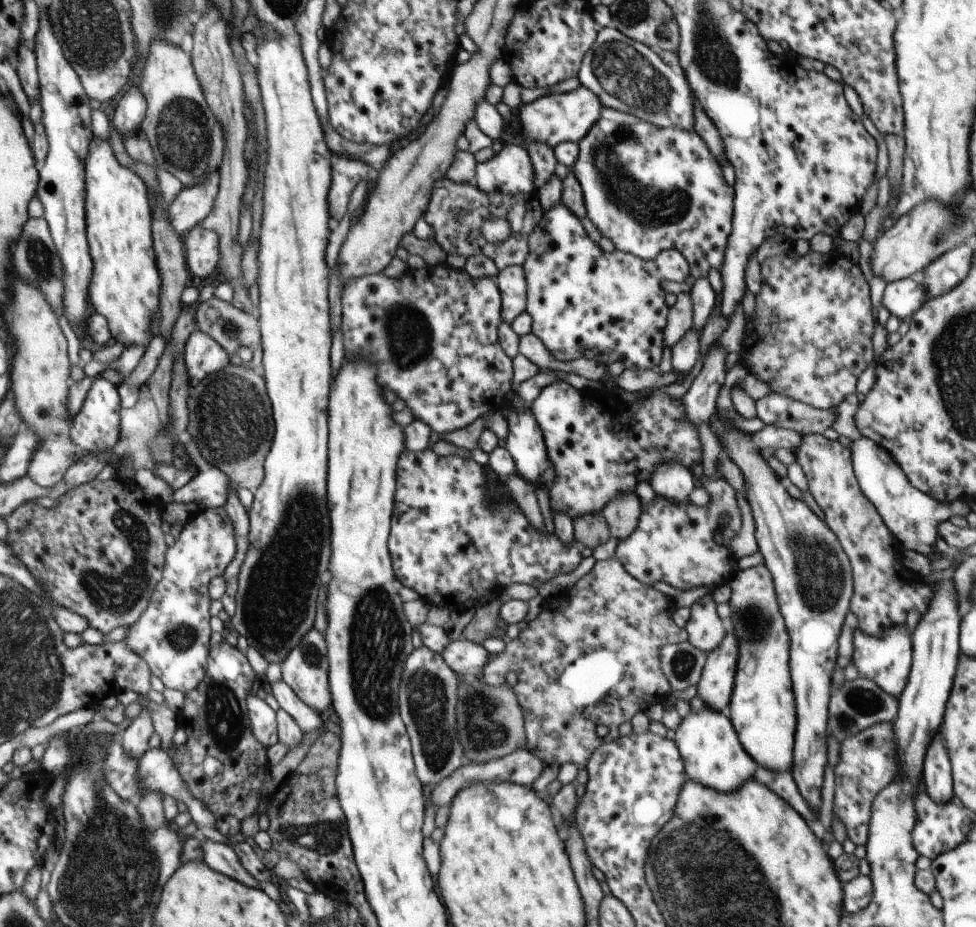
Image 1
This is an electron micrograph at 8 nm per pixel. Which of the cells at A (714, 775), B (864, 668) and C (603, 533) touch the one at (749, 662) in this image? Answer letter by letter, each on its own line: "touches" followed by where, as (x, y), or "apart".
A: touches (741, 742)
B: apart
C: apart

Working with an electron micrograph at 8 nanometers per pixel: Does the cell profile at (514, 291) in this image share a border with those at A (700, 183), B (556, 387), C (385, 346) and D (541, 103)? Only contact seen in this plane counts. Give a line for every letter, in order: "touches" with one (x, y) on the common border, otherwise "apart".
A: apart
B: apart
C: touches (500, 298)
D: apart

